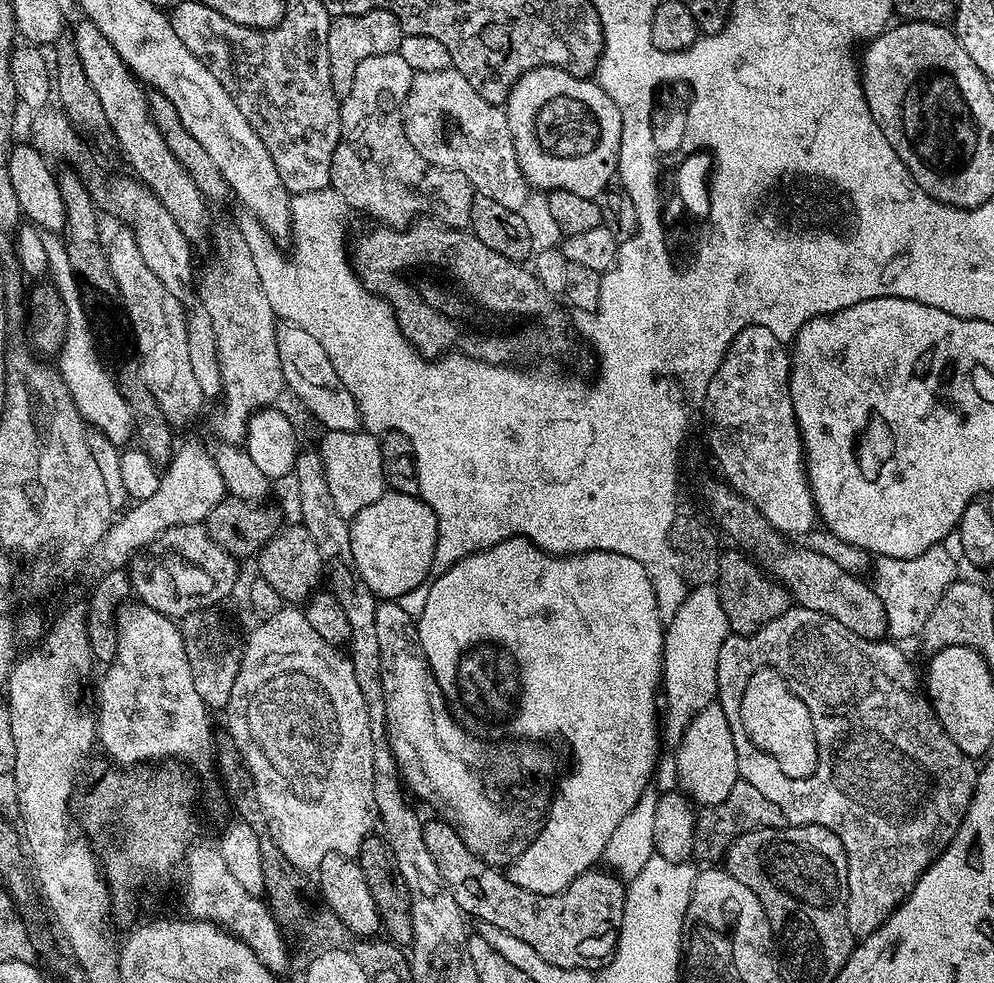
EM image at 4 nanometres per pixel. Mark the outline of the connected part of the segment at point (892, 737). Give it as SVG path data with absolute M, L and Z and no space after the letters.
M799 606L789 607L787 612L783 612L778 618L774 618L774 622L764 624L752 636L737 636L729 634L726 642L722 642L722 650L718 650L718 678L716 679L716 690L718 693L718 703L723 708L730 730L734 734L734 750L738 754L738 770L740 771L740 779L744 780L750 786L755 786L761 794L766 794L766 798L770 798L770 802L774 802L774 806L778 806L778 810L782 810L785 821L792 816L787 823L793 824L817 824L823 828L828 828L840 841L846 850L846 858L848 859L848 909L846 910L846 918L848 925L852 931L853 937L863 938L869 936L874 929L877 928L887 916L892 915L892 911L896 909L908 895L911 894L913 888L916 887L918 878L935 860L937 860L944 852L944 847L954 838L954 834L958 830L958 826L964 821L964 816L968 813L968 807L972 801L972 795L976 789L976 777L978 775L978 764L975 759L966 754L962 754L962 750L954 744L954 738L950 738L946 734L946 730L940 725L940 719L936 717L936 712L932 709L932 702L922 691L922 684L916 681L916 672L912 669L910 661L904 657L903 647L897 646L895 643L883 640L867 640L866 638L858 638L858 634L854 634L850 630L846 630L846 626L842 626L842 622L834 622L828 617L823 616L820 612L814 610L806 610Z

